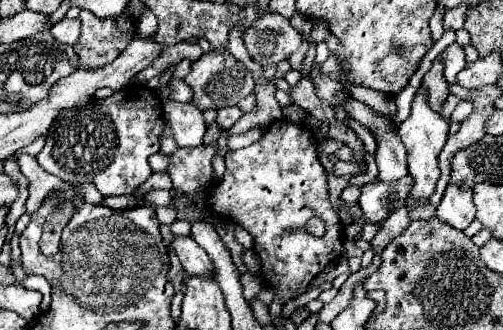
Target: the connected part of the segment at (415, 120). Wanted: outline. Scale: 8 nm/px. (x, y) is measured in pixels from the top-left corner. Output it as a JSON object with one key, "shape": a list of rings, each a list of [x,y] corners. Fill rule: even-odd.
{"shape":[[[419,90],[415,100],[413,100],[413,106],[411,106],[411,114],[409,118],[399,124],[397,128],[405,148],[407,148],[407,162],[409,162],[409,174],[415,178],[415,184],[413,184],[413,190],[407,198],[407,208],[413,212],[415,208],[419,206],[425,206],[429,196],[435,192],[435,184],[439,180],[439,166],[437,166],[437,156],[439,152],[443,150],[443,142],[447,140],[447,132],[449,132],[449,122],[443,120],[437,112],[433,112],[427,104],[427,96],[425,96],[425,90]]]}

